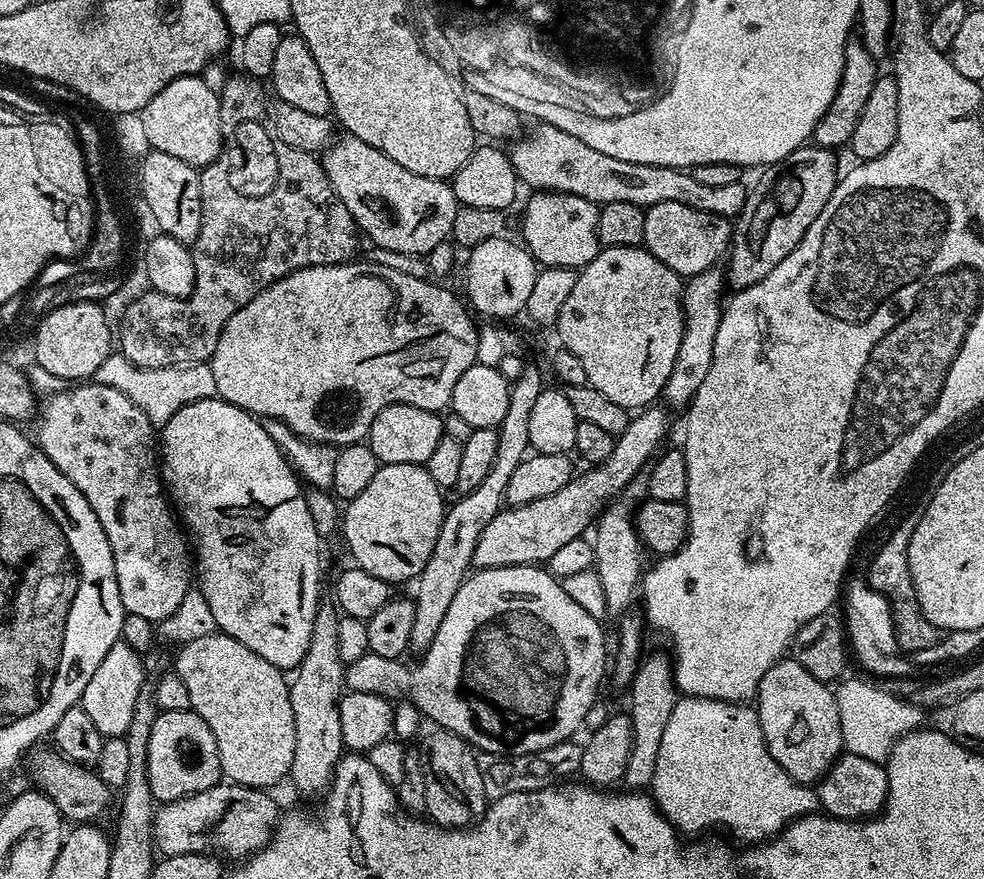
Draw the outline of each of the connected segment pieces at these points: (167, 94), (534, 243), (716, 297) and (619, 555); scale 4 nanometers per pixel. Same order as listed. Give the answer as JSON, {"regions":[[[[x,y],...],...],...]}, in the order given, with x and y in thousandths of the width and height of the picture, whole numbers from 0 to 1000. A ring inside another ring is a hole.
{"regions":[[[[200,84],[173,93],[160,109],[152,111],[152,116],[148,116],[141,129],[153,172],[177,175],[177,180],[185,180],[185,184],[200,193],[216,187],[228,167],[224,111],[221,101],[215,101],[207,89]]],[[[546,217],[533,237],[533,270],[530,276],[537,288],[545,295],[546,301],[562,305],[595,305],[610,286],[608,248],[610,237],[596,225],[570,218]]],[[[725,307],[708,314],[698,315],[695,324],[695,380],[693,394],[689,396],[689,407],[685,410],[685,421],[677,435],[673,447],[674,454],[684,465],[698,465],[705,448],[709,448],[709,439],[722,425],[722,416],[726,407],[726,385],[730,380],[734,342],[738,333],[738,314],[735,308]]],[[[651,539],[645,542],[635,553],[629,565],[623,568],[610,584],[604,596],[606,611],[601,611],[604,650],[608,653],[608,662],[612,662],[612,671],[616,676],[616,694],[618,701],[630,703],[643,691],[642,681],[647,681],[648,670],[652,664],[652,645],[650,646],[650,623],[652,615],[648,604],[648,575],[660,568],[659,543]]]]}

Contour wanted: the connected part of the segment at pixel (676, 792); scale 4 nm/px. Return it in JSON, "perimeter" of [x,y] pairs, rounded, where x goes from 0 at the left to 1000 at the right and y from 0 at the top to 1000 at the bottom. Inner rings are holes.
{"perimeter":[[[695,792],[688,795],[685,803],[685,812],[681,812],[681,823],[678,824],[676,833],[673,834],[673,850],[669,853],[669,871],[665,871],[665,885],[661,893],[661,904],[667,912],[667,918],[674,925],[675,929],[687,941],[692,949],[698,947],[715,947],[727,937],[737,937],[752,958],[779,958],[792,952],[793,948],[807,933],[828,925],[831,919],[831,910],[818,893],[809,889],[806,883],[801,883],[791,867],[783,858],[783,853],[776,843],[772,813],[768,811],[767,804],[756,799],[745,799],[742,796],[727,796],[726,794],[713,794],[712,792]]]}

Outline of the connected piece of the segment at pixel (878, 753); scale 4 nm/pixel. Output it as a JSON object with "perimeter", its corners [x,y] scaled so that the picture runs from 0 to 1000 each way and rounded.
{"perimeter":[[[862,772],[853,775],[849,790],[856,830],[859,835],[864,835],[864,854],[891,867],[901,866],[912,842],[922,833],[932,832],[940,823],[940,811],[926,795],[902,790],[894,783],[893,777],[885,772]]]}

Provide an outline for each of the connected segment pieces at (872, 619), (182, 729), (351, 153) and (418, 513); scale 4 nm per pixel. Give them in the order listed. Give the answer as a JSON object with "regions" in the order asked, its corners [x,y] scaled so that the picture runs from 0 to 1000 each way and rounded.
{"regions":[[[[877,654],[868,655],[861,661],[860,672],[856,678],[856,688],[858,687],[856,704],[862,717],[862,735],[869,754],[871,751],[880,763],[887,765],[882,767],[890,771],[926,770],[929,765],[926,753],[923,752],[926,750],[913,735],[907,692],[902,688],[902,681],[892,676],[892,671],[885,669]]],[[[194,808],[163,810],[152,834],[150,881],[154,909],[170,912],[213,899],[225,891],[226,879],[222,862],[222,844],[213,835],[213,826]]],[[[351,154],[348,157],[348,159],[346,159],[346,157],[338,158],[337,163],[329,170],[327,176],[324,179],[324,184],[329,191],[331,203],[335,203],[335,212],[339,212],[339,221],[343,221],[343,225],[348,225],[348,232],[356,240],[357,247],[360,248],[362,253],[363,261],[369,267],[371,265],[384,281],[390,284],[404,289],[415,289],[417,291],[423,289],[433,291],[439,282],[443,281],[443,278],[447,278],[456,272],[461,255],[461,246],[467,233],[464,231],[463,222],[454,206],[432,203],[427,198],[420,198],[417,193],[414,193],[413,190],[405,188],[400,181],[393,179],[392,175],[386,171],[380,170],[380,166],[376,166],[375,163],[370,162],[368,158],[356,154]]],[[[387,528],[384,539],[380,539],[380,545],[372,552],[372,557],[368,557],[364,567],[353,570],[348,582],[348,611],[354,618],[355,630],[362,636],[359,637],[361,645],[374,650],[397,667],[403,667],[410,660],[422,661],[436,638],[449,602],[453,581],[451,564],[441,544],[437,544],[434,531],[426,528]]]]}

